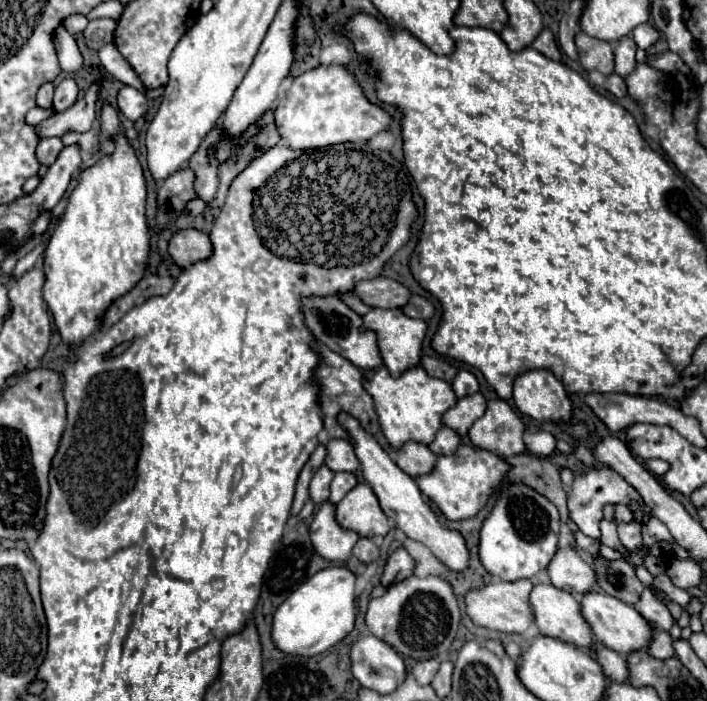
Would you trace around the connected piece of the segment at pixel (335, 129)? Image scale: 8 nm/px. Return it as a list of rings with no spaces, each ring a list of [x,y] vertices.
[[[317,67],[295,77],[291,89],[277,101],[275,125],[291,149],[313,151],[337,143],[363,143],[391,125],[391,115],[371,105],[347,67]]]

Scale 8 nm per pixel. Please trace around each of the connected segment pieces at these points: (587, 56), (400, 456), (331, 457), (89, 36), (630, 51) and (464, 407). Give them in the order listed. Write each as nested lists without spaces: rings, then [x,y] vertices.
[[[583,31],[575,35],[579,61],[585,69],[597,69],[603,75],[613,73],[613,47],[607,41],[587,37]]]
[[[407,441],[397,449],[397,461],[401,471],[405,471],[409,477],[419,477],[425,473],[431,473],[435,467],[435,455],[427,449],[427,445],[417,441]]]
[[[331,439],[325,443],[327,447],[327,457],[325,457],[325,465],[333,471],[349,471],[353,473],[359,467],[359,461],[353,453],[353,445],[345,439]]]
[[[93,19],[85,29],[85,41],[91,49],[101,49],[103,45],[113,41],[113,31],[117,21],[113,19]]]
[[[625,35],[615,43],[615,73],[621,77],[627,77],[635,67],[635,49],[637,45],[631,35]]]
[[[481,393],[463,397],[443,415],[443,423],[445,423],[445,427],[453,429],[455,433],[459,433],[463,437],[463,435],[467,435],[469,427],[483,415],[483,409],[487,409],[487,401]]]

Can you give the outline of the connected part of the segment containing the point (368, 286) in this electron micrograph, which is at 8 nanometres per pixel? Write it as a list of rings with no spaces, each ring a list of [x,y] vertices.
[[[375,277],[369,281],[357,281],[353,287],[353,293],[369,307],[383,307],[383,309],[395,309],[403,307],[409,299],[409,289],[393,279],[387,277]]]

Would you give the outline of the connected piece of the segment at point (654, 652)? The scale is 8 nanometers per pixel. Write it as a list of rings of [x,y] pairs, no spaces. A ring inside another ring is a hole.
[[[655,631],[651,637],[651,643],[647,647],[647,653],[655,659],[669,659],[675,655],[675,651],[671,649],[671,635],[667,631]]]

